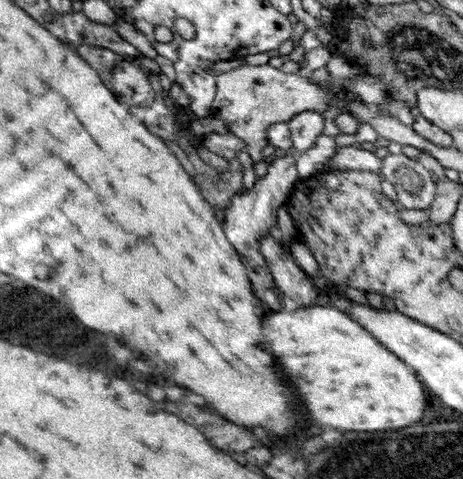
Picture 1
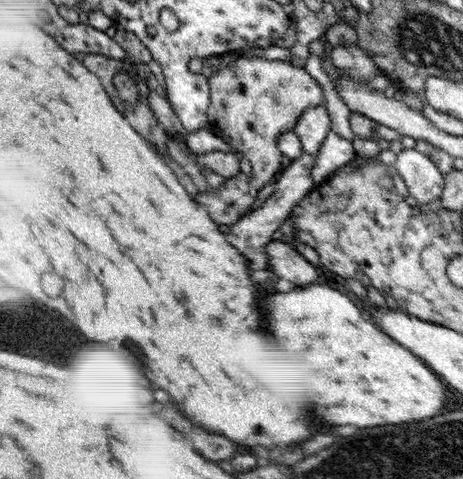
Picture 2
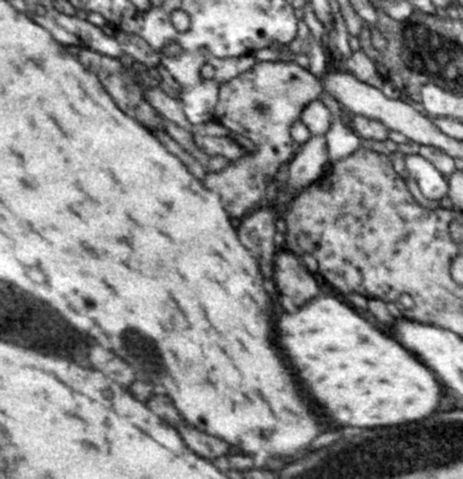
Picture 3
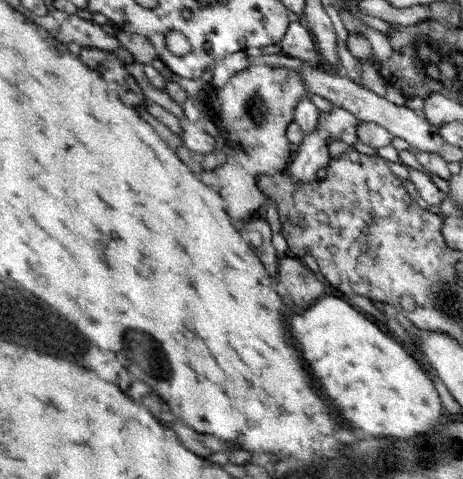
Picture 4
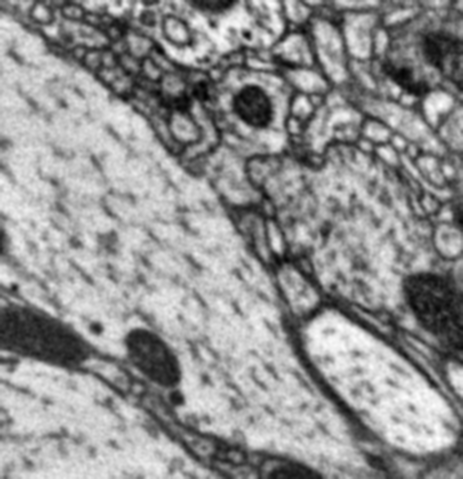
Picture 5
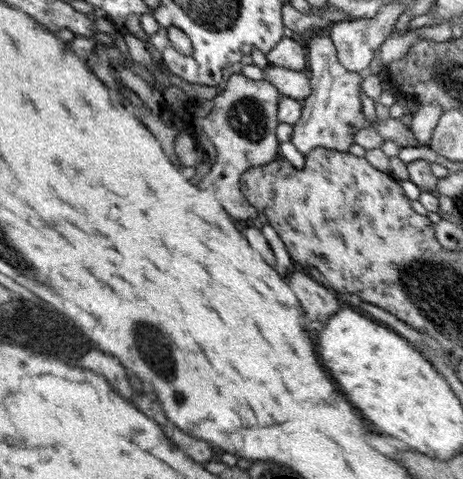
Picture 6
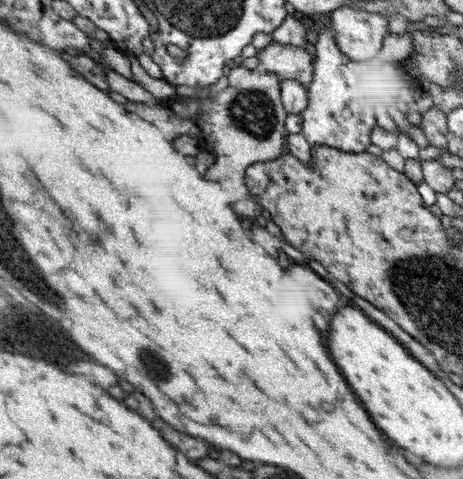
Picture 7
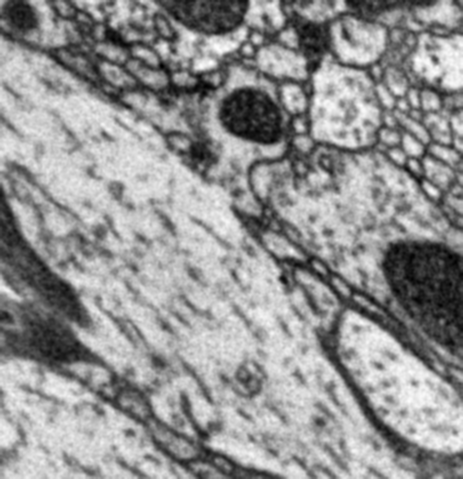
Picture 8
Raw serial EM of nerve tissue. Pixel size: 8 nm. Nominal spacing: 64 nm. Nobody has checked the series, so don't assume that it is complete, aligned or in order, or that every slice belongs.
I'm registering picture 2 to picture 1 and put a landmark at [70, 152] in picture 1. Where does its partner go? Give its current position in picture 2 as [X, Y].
[62, 150]

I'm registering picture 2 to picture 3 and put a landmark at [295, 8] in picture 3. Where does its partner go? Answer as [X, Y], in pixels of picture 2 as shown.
[284, 5]

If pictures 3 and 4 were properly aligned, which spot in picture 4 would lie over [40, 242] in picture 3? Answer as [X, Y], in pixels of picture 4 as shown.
[45, 238]

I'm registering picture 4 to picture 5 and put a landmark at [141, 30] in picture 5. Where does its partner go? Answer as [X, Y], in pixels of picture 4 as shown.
[141, 39]

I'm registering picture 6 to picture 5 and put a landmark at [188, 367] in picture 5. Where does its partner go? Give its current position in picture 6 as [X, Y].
[186, 359]

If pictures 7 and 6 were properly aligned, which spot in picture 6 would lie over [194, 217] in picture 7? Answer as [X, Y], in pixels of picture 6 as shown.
[190, 220]

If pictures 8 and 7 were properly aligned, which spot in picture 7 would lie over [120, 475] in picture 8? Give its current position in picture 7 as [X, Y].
[125, 475]

